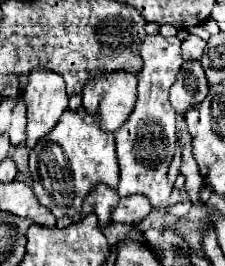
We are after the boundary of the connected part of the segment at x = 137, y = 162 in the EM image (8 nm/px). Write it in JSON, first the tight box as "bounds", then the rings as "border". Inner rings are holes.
{"bounds":[114,35,182,209],"border":[[[146,35],[142,47],[142,69],[138,73],[138,101],[124,123],[114,135],[116,135],[116,153],[120,163],[120,183],[118,183],[118,195],[146,195],[154,209],[168,205],[170,199],[170,183],[166,179],[168,165],[174,155],[174,143],[176,143],[176,127],[174,127],[174,109],[168,101],[168,89],[176,81],[176,73],[182,65],[180,55],[180,39],[178,37],[162,37]]]}

